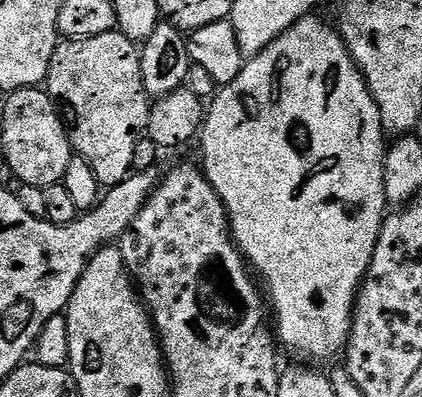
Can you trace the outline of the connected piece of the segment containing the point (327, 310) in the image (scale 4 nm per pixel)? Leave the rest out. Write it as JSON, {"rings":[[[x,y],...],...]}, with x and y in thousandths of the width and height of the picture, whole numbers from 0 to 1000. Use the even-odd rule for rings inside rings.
{"rings":[[[749,45],[709,48],[697,65],[678,73],[678,83],[661,88],[637,118],[621,123],[621,134],[595,141],[581,156],[573,184],[564,184],[564,194],[555,194],[545,214],[514,227],[491,272],[483,317],[474,322],[469,343],[474,390],[483,398],[483,411],[479,408],[483,443],[517,486],[531,531],[540,539],[540,569],[550,577],[550,602],[566,622],[590,675],[604,685],[614,710],[630,725],[642,791],[645,783],[654,791],[652,851],[671,882],[675,874],[701,894],[723,894],[730,902],[723,907],[730,909],[787,904],[803,884],[808,892],[822,877],[825,841],[834,836],[834,778],[844,768],[844,743],[853,736],[853,715],[860,713],[877,657],[886,647],[886,617],[896,617],[896,587],[905,577],[915,534],[924,521],[908,463],[915,332],[905,285],[872,229],[872,207],[863,202],[853,166],[834,151],[834,139],[803,78],[784,55],[765,58]]]}

